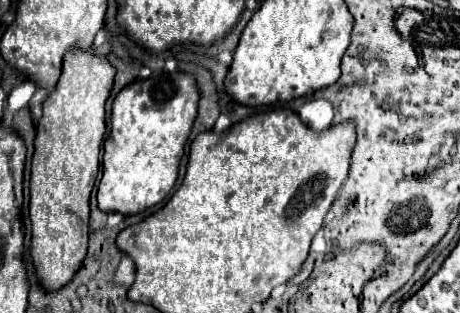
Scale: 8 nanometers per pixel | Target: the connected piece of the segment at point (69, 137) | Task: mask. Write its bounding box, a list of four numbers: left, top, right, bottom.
[30,49,114,291]

